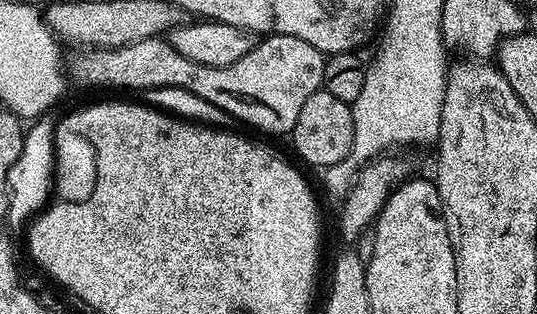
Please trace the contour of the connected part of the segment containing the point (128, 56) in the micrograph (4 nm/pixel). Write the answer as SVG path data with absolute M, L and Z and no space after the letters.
M163 37L137 41L128 47L91 49L80 55L83 56L69 67L74 82L76 79L87 87L128 87L131 91L176 87L220 107L225 114L259 131L283 136L294 129L305 101L322 88L323 70L327 64L323 52L313 49L309 41L259 41L252 51L241 57L241 61L224 67L189 61L189 57L181 57L181 53Z

